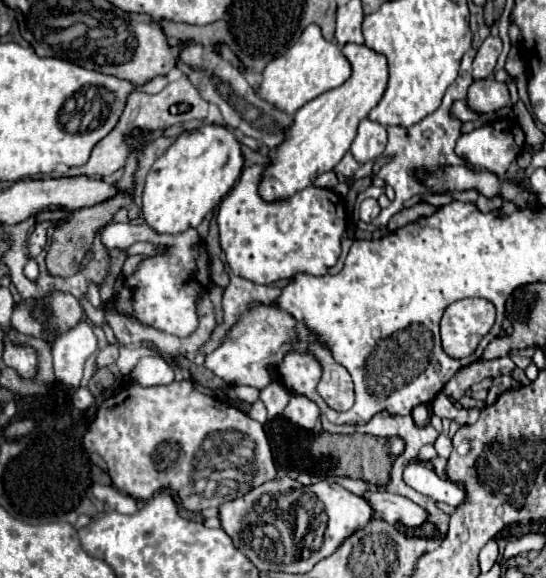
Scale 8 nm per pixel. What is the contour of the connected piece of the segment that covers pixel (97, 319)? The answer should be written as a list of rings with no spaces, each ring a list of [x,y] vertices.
[[[82,295],[82,297],[80,297],[80,303],[82,303],[82,307],[84,307],[84,311],[86,311],[88,319],[90,319],[94,325],[98,325],[98,327],[106,325],[106,317],[104,317],[104,311],[96,309],[96,307],[90,303],[88,295]]]

